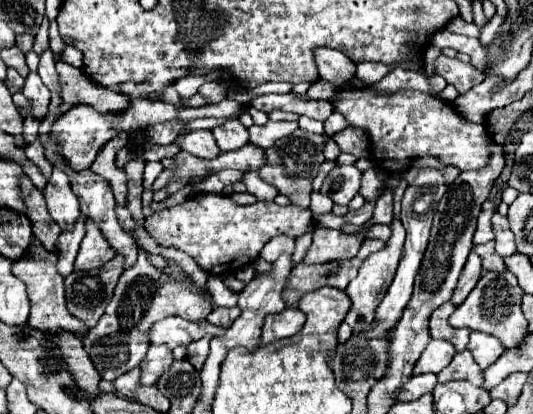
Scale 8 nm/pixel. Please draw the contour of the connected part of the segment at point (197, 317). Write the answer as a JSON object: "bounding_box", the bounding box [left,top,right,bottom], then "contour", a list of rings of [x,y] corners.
{"bounding_box":[83,248,213,382],"contour":[[[139,248],[139,260],[133,268],[125,270],[115,286],[113,298],[105,308],[105,314],[97,322],[95,328],[91,328],[83,336],[83,346],[89,358],[93,360],[95,368],[99,370],[101,378],[107,382],[113,382],[121,374],[133,370],[139,366],[141,358],[145,358],[149,348],[149,332],[151,326],[167,316],[181,316],[191,322],[205,320],[213,304],[199,292],[193,292],[185,286],[191,278],[175,264],[169,262],[169,268],[165,272],[149,266],[147,252]]]}

